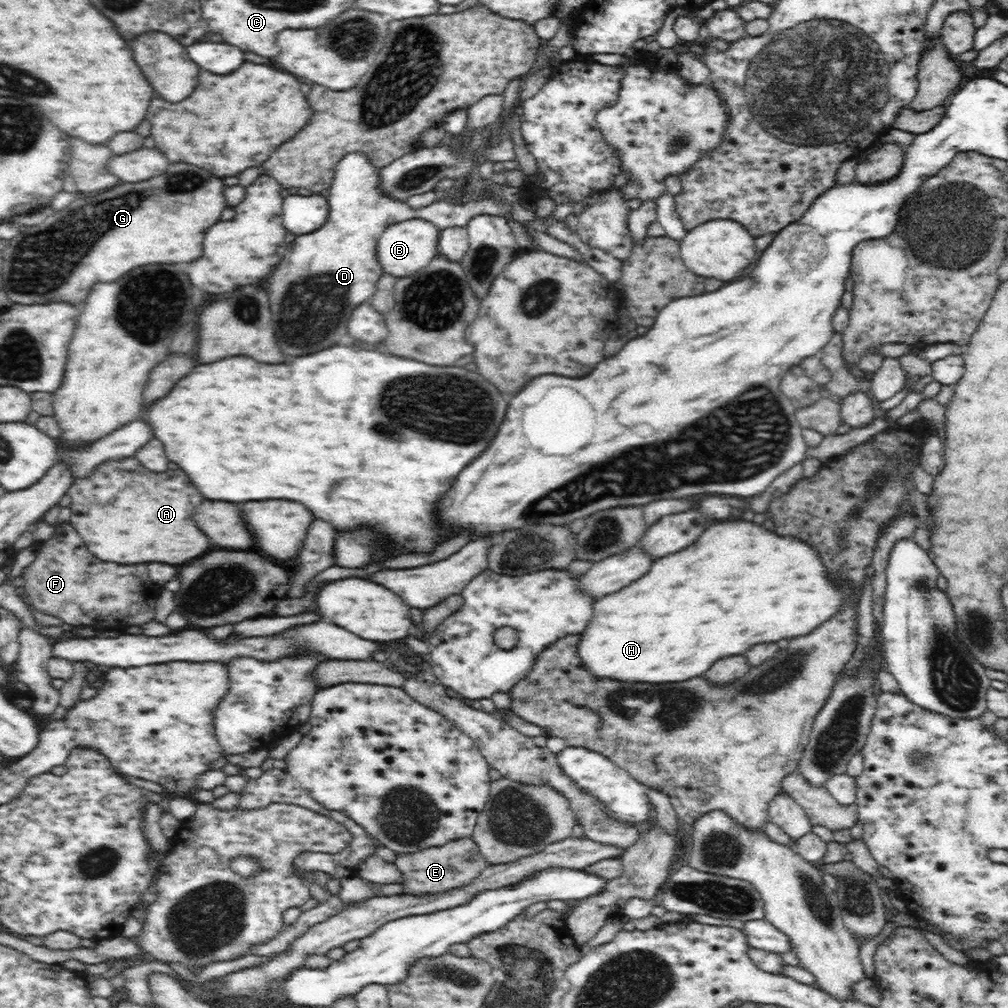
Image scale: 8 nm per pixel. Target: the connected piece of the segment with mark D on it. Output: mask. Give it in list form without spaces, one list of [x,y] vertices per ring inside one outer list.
[[[351,152],[342,157],[338,162],[334,179],[330,188],[326,190],[327,205],[329,211],[326,222],[318,230],[310,234],[298,235],[296,240],[287,247],[285,256],[276,265],[274,274],[267,276],[266,290],[270,296],[270,308],[272,308],[272,322],[276,324],[278,344],[284,354],[290,356],[302,356],[312,354],[324,348],[334,346],[344,334],[347,334],[346,324],[350,320],[351,312],[362,303],[370,301],[375,293],[378,279],[383,275],[383,268],[377,259],[377,244],[381,234],[389,226],[410,220],[413,218],[430,219],[440,229],[448,227],[466,227],[468,221],[477,214],[491,214],[502,218],[512,218],[512,206],[521,202],[522,190],[518,187],[510,187],[505,184],[499,194],[499,201],[493,199],[476,200],[464,204],[447,203],[437,201],[433,206],[413,209],[401,199],[395,199],[381,186],[381,168],[372,162],[372,156],[365,152]]]

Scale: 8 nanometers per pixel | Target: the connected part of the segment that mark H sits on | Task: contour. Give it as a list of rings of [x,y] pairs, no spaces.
[[[738,518],[735,520],[736,522],[720,522],[720,524],[708,526],[706,532],[702,534],[702,538],[694,546],[690,546],[678,554],[670,554],[654,560],[650,570],[643,574],[642,578],[632,582],[613,596],[602,598],[601,601],[593,605],[593,619],[588,628],[581,632],[584,640],[581,641],[580,656],[594,675],[599,679],[611,678],[620,681],[626,680],[626,682],[628,680],[630,682],[654,682],[654,684],[658,684],[658,682],[684,682],[684,680],[690,680],[690,678],[704,674],[716,662],[722,661],[724,658],[745,655],[746,650],[752,648],[754,644],[768,644],[768,642],[778,642],[782,638],[798,638],[798,636],[810,634],[814,628],[818,628],[820,624],[830,620],[842,608],[842,604],[846,600],[850,600],[852,584],[844,582],[842,586],[838,586],[836,582],[832,582],[830,576],[826,574],[822,558],[814,546],[810,546],[802,540],[796,540],[796,538],[778,536],[776,532],[754,526],[752,522],[738,522]]]

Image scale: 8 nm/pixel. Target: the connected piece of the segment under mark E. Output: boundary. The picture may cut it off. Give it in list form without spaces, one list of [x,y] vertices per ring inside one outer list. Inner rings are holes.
[[[459,838],[451,840],[442,846],[430,847],[418,852],[396,854],[393,863],[400,872],[400,881],[404,887],[400,896],[426,897],[448,893],[449,890],[464,888],[472,884],[474,878],[487,867],[478,845],[471,839]]]

